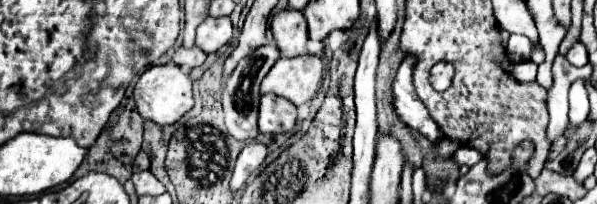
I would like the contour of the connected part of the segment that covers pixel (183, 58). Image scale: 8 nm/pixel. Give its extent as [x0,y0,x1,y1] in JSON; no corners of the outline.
[174,47,206,69]

